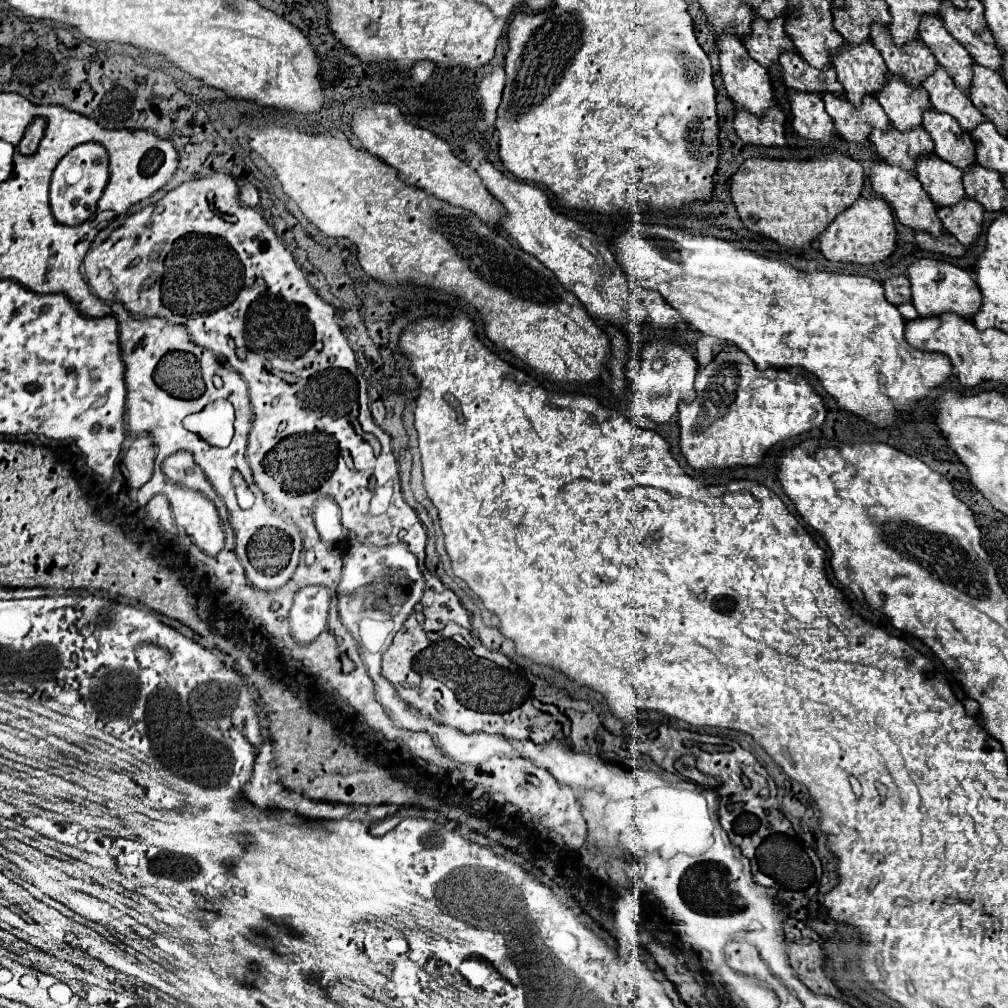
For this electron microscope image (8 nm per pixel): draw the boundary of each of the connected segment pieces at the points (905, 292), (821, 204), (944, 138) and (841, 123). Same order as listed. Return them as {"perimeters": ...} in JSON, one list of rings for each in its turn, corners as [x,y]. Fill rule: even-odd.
{"perimeters":[[[[894,276],[890,280],[884,282],[884,292],[886,292],[886,298],[890,304],[894,306],[900,306],[900,304],[906,304],[912,300],[912,294],[910,294],[910,280],[906,276]]],[[[818,150],[810,160],[780,162],[772,158],[746,160],[732,178],[732,202],[742,224],[786,248],[810,246],[838,214],[850,208],[864,190],[864,172],[858,162],[840,152]]],[[[928,110],[924,112],[922,126],[934,140],[934,152],[938,158],[954,164],[960,170],[972,168],[972,164],[976,164],[972,138],[966,132],[960,132],[960,126],[948,114]]],[[[824,96],[826,112],[832,116],[834,126],[838,134],[852,142],[852,144],[864,144],[868,142],[868,136],[874,128],[886,132],[890,128],[890,120],[876,102],[876,98],[864,98],[860,108],[854,108],[848,104],[848,100],[836,100],[836,96]]]]}

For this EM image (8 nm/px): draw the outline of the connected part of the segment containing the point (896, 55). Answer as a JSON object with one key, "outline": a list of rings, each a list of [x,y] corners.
{"outline":[[[872,28],[872,44],[882,54],[888,70],[894,76],[900,76],[912,88],[918,88],[938,68],[936,58],[920,40],[914,40],[904,48],[900,48],[894,44],[888,32],[880,32],[880,28]]]}

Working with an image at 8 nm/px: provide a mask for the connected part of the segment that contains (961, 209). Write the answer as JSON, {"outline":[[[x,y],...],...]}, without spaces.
{"outline":[[[964,198],[962,204],[956,204],[952,208],[938,208],[938,218],[942,220],[942,226],[964,248],[970,248],[976,244],[982,232],[982,216],[984,216],[982,204],[970,198]]]}

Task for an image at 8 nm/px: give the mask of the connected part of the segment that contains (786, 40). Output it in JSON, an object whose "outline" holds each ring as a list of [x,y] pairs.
{"outline":[[[754,16],[752,40],[748,40],[746,50],[764,68],[768,68],[772,62],[778,62],[780,54],[796,52],[790,36],[784,30],[784,18],[766,22],[760,20],[760,16]]]}

